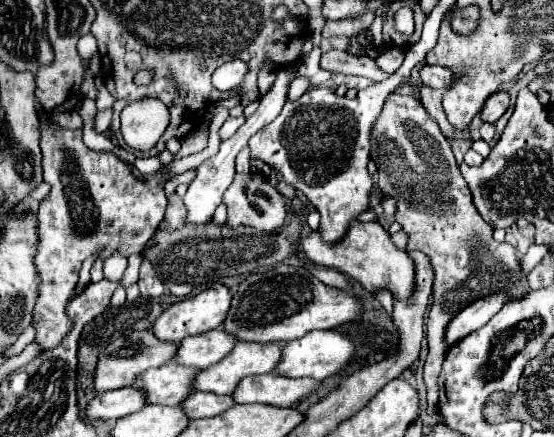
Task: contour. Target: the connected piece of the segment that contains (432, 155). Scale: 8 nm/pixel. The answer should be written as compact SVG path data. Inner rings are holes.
M392 93L388 95L382 115L376 121L376 127L372 131L372 159L378 165L378 183L380 191L384 195L390 195L396 199L396 221L402 225L402 229L410 235L408 249L420 249L424 251L434 265L436 279L434 279L434 291L432 291L432 307L428 313L428 359L424 363L424 381L428 389L428 413L434 415L438 411L438 375L444 361L444 323L456 315L456 311L464 309L466 305L474 303L474 299L482 299L490 293L504 293L510 297L510 301L520 299L530 291L526 273L520 267L518 251L510 243L496 243L492 239L492 227L480 219L472 195L460 175L458 163L454 159L454 153L450 149L450 143L442 135L438 123L434 117L428 115L424 105L416 101L410 95Z

